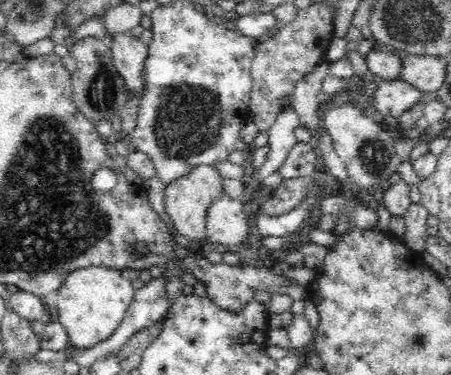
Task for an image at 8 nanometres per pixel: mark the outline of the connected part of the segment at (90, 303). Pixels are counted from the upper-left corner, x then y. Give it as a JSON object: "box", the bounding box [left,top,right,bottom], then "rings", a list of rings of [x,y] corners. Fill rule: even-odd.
{"box":[58,268,136,350],"rings":[[[85,268],[71,273],[58,291],[58,321],[67,332],[70,350],[90,349],[113,337],[121,327],[136,290],[120,271]]]}

